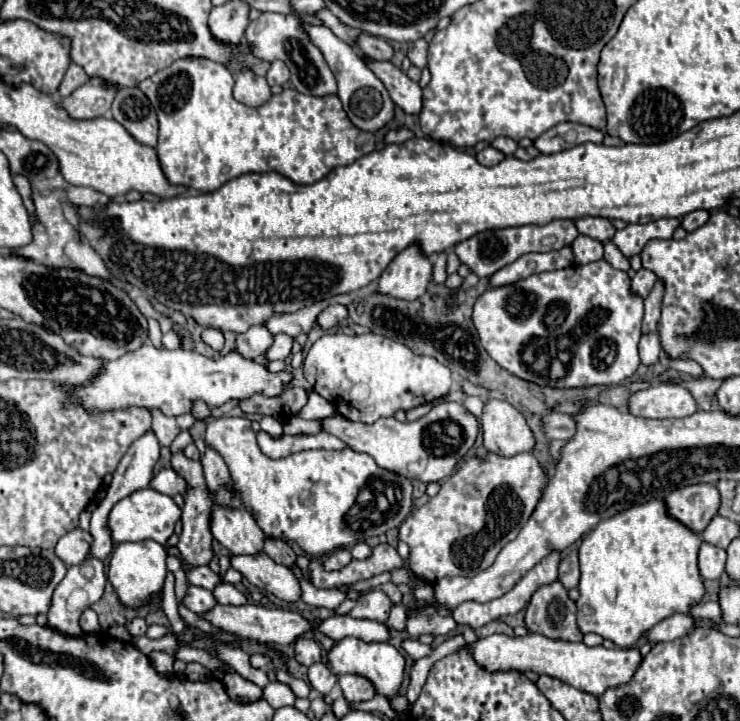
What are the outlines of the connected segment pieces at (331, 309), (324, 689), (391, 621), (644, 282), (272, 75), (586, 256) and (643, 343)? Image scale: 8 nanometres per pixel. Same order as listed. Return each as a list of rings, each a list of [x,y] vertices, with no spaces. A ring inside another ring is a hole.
[[[332,304],[328,306],[320,316],[318,316],[318,324],[324,328],[324,330],[330,330],[334,326],[338,326],[340,322],[344,322],[348,318],[348,308],[342,306],[342,304]]]
[[[316,662],[308,668],[308,680],[310,680],[312,688],[316,688],[320,694],[328,694],[332,690],[332,686],[338,682],[336,676],[330,672],[330,668],[322,662]]]
[[[397,602],[392,605],[389,618],[387,620],[390,628],[403,632],[406,629],[406,610],[402,602]]]
[[[638,270],[636,274],[634,274],[634,278],[632,278],[632,292],[636,294],[636,296],[640,296],[640,298],[646,298],[648,294],[650,294],[650,290],[654,288],[654,284],[656,284],[656,274],[652,274],[650,270]]]
[[[274,60],[268,74],[266,74],[266,80],[270,86],[274,84],[284,84],[290,80],[290,72],[288,72],[288,66],[282,62],[282,60]]]
[[[582,234],[576,238],[576,242],[572,242],[572,252],[574,252],[574,264],[590,264],[604,258],[602,244]]]
[[[644,334],[640,338],[638,352],[640,352],[640,362],[644,366],[656,364],[660,360],[660,340],[656,338],[656,334]]]

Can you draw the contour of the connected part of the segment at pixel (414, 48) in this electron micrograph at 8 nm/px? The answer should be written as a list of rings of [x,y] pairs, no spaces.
[[[420,38],[420,40],[416,40],[416,42],[410,44],[410,48],[408,48],[408,58],[410,58],[412,64],[418,66],[418,68],[426,68],[426,66],[428,66],[428,44],[426,44],[424,38]]]

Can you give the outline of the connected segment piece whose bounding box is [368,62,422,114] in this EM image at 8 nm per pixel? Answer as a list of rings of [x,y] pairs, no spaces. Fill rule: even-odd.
[[[368,62],[368,66],[384,82],[396,106],[400,106],[406,114],[422,112],[422,88],[418,82],[412,82],[392,62]]]

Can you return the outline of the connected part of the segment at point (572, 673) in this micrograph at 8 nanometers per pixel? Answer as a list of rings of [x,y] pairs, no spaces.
[[[494,634],[472,644],[472,654],[476,662],[480,662],[480,666],[484,666],[486,670],[520,670],[520,672],[532,670],[536,674],[558,678],[594,696],[602,696],[608,688],[628,684],[642,662],[642,654],[638,648],[632,650],[604,648],[604,646],[588,648],[582,642],[556,642],[540,634],[526,634],[522,638]]]

